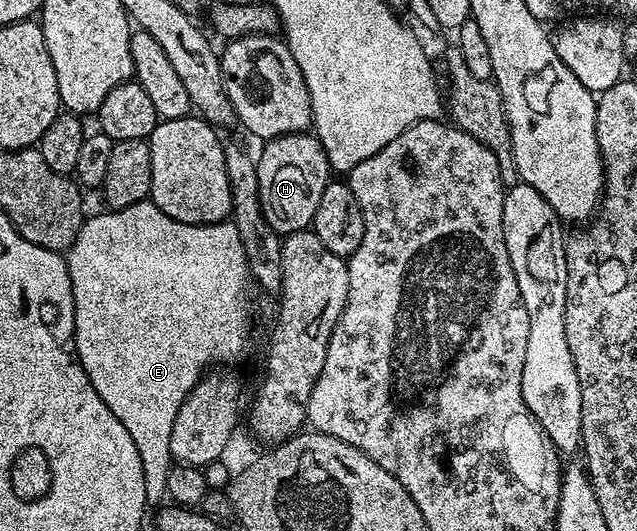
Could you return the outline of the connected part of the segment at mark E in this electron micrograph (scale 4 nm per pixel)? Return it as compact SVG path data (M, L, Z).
M145 201L119 209L104 209L101 215L89 214L87 218L85 218L84 224L80 227L78 237L72 242L72 246L68 248L66 258L68 260L68 272L70 273L70 285L74 293L76 356L80 358L82 369L86 369L86 377L90 377L90 385L94 385L94 389L98 389L98 397L102 397L102 401L106 401L106 409L110 409L110 413L114 413L114 417L118 417L118 421L122 421L122 426L125 427L126 433L130 433L130 437L134 440L134 446L138 448L138 458L142 460L142 477L146 481L146 497L148 498L149 504L159 504L161 500L165 498L166 477L174 463L172 454L170 453L170 429L174 429L174 417L178 417L178 409L182 409L182 401L186 401L186 397L192 392L194 385L198 385L198 381L204 378L206 372L213 365L232 365L228 363L234 362L235 359L242 358L244 350L248 347L248 338L252 335L252 289L254 290L254 280L251 272L248 271L246 251L243 248L242 237L239 236L238 229L232 221L225 221L223 223L203 223L202 225L186 225L182 221L174 221L174 217L166 217L166 213L162 213L162 209L158 209L158 205L154 205L151 201Z

